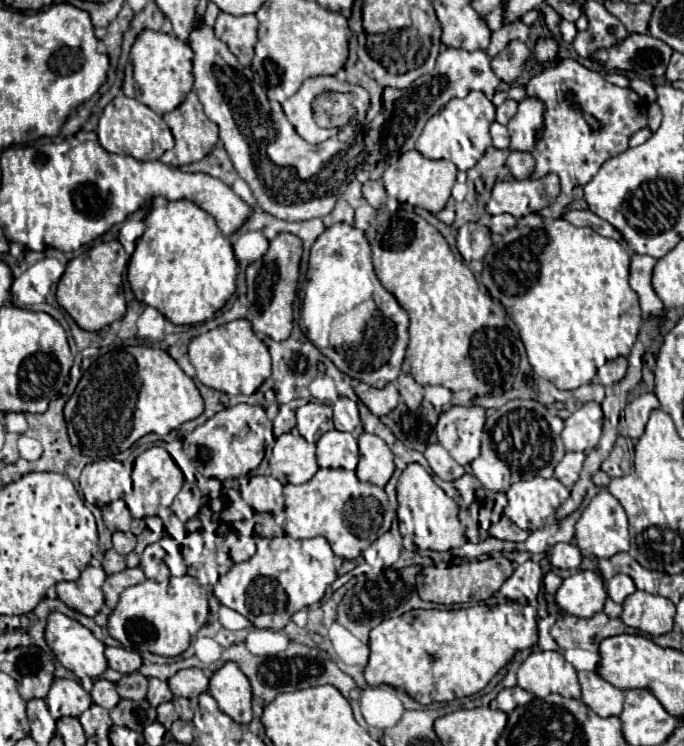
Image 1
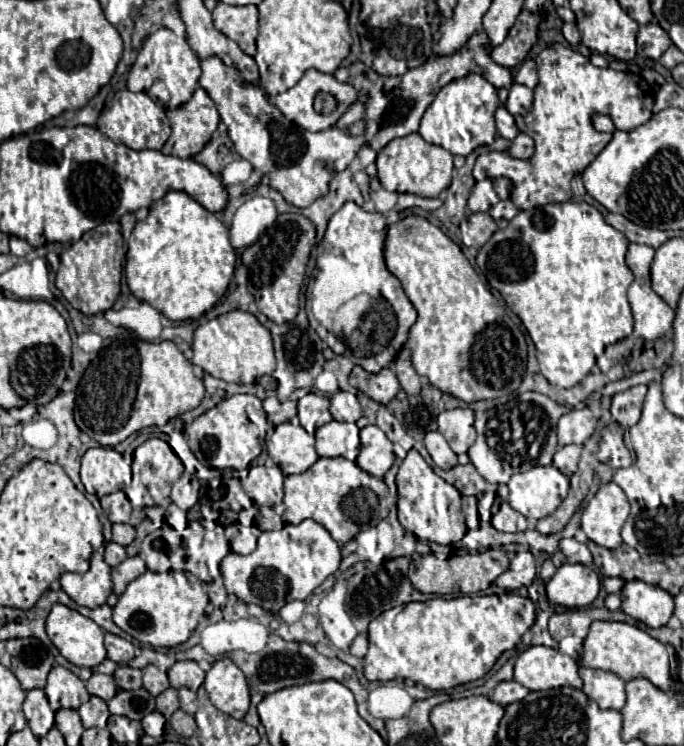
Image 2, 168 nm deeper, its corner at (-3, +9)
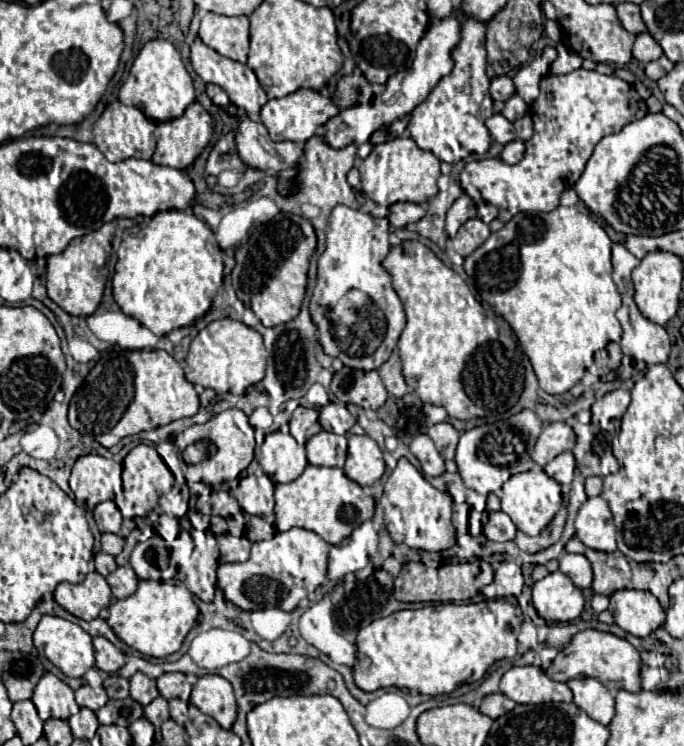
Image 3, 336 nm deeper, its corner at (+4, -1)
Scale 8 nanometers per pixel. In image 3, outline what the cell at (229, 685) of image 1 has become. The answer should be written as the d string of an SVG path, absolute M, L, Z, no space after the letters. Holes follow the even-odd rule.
M219 674L201 676L193 686L191 700L203 714L215 718L225 730L233 726L237 718L237 702L229 680L221 678Z

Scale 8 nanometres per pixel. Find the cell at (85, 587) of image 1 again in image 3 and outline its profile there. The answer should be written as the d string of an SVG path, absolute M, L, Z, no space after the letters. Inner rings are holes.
M89 572L83 582L69 584L61 582L54 591L54 600L57 600L67 612L81 620L93 620L99 616L101 608L109 606L111 590L107 580L97 574Z

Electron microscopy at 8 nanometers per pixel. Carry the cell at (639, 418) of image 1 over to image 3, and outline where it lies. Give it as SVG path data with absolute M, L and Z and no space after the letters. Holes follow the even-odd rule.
M613 390L613 392L605 394L601 398L601 402L597 400L591 408L593 422L597 422L603 430L615 434L621 428L621 418L623 418L629 402L631 402L629 390Z

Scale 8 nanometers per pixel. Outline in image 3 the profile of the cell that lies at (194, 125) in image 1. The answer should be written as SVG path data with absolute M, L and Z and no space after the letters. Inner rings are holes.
M193 102L185 110L183 116L179 116L175 120L169 120L169 122L159 122L157 124L157 134L159 134L159 138L157 138L153 162L159 164L159 166L169 166L169 168L185 170L187 166L191 166L195 162L195 158L203 152L203 148L211 140L211 134L213 134L211 116L209 116L209 112L199 102Z

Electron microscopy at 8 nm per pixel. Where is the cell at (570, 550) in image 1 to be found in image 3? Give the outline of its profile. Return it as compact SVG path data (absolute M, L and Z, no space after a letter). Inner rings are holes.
M565 552L561 558L559 558L559 570L563 574L567 574L575 586L579 588L587 588L591 586L591 580L593 580L593 572L591 572L591 564L585 556L581 554L569 554Z

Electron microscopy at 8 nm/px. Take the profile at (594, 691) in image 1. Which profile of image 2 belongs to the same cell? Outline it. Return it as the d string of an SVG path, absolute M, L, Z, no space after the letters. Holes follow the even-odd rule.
M580 668L580 678L584 680L584 694L594 700L600 708L620 710L626 702L624 694L624 680L618 678L614 672L594 670L594 668Z

